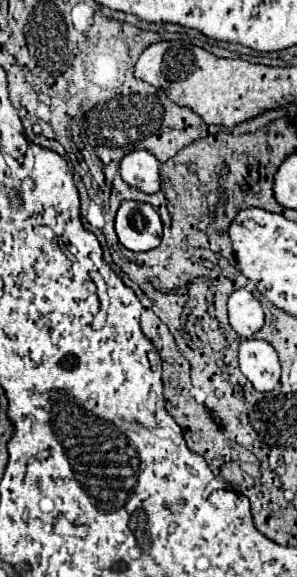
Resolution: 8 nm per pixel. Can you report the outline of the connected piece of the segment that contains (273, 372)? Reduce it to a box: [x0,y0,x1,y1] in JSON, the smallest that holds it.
[239,340,281,392]

